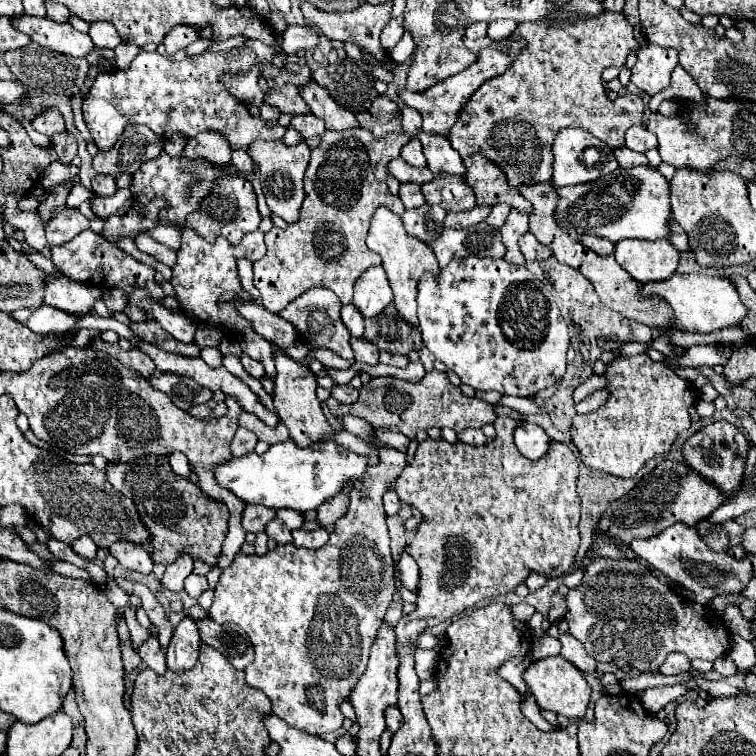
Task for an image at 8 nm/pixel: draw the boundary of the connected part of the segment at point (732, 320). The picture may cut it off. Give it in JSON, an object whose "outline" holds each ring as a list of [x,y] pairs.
{"outline":[[[672,274],[660,282],[648,282],[642,286],[644,296],[660,296],[666,300],[674,312],[674,324],[684,332],[714,332],[730,326],[738,326],[746,316],[746,306],[742,306],[734,284],[726,278],[704,276],[704,274]]]}

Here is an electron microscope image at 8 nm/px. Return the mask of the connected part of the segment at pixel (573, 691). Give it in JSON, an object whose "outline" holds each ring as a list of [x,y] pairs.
{"outline":[[[550,656],[550,658],[542,658],[538,662],[532,662],[526,668],[522,678],[524,678],[528,690],[532,692],[532,696],[536,698],[540,708],[568,716],[568,718],[578,718],[578,720],[584,718],[592,690],[586,682],[584,674],[574,664],[564,660],[562,656]]]}

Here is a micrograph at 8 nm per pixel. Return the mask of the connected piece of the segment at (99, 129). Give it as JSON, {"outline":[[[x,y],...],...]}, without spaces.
{"outline":[[[232,48],[228,52],[202,52],[198,56],[176,62],[158,52],[140,52],[130,68],[112,70],[96,76],[92,90],[88,92],[82,110],[84,122],[100,150],[112,148],[122,134],[126,124],[150,126],[160,138],[170,138],[172,134],[196,136],[202,130],[222,132],[232,148],[248,148],[254,140],[282,140],[286,128],[276,124],[268,126],[260,116],[250,114],[250,106],[240,98],[232,96],[226,84],[220,80],[224,74],[248,72],[258,64],[254,50]]]}

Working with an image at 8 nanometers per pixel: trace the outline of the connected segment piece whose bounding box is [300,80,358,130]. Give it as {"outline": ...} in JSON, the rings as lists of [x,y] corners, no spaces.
{"outline":[[[314,80],[304,84],[300,88],[300,94],[306,100],[306,104],[310,106],[312,114],[326,122],[328,130],[346,130],[346,128],[356,128],[358,126],[356,116],[350,110],[338,106],[332,100],[332,96],[328,94],[328,90],[324,86],[316,84]]]}

